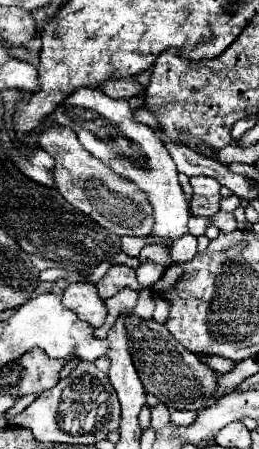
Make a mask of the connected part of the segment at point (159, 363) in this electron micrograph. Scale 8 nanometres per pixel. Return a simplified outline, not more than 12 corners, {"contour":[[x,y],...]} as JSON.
{"contour":[[127,314],[145,390],[173,410],[219,400],[219,376],[153,318]]}

